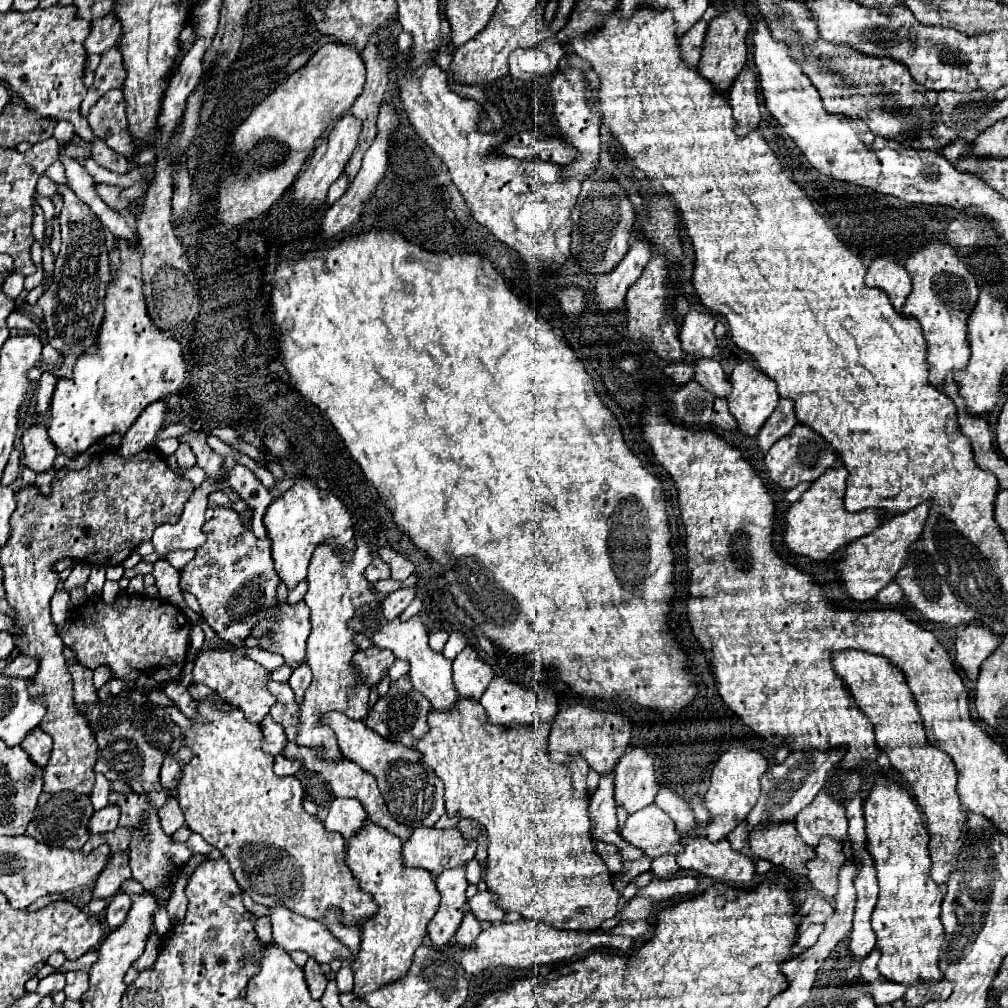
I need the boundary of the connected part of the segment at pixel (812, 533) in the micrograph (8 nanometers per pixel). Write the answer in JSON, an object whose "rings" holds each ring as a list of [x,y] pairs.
{"rings":[[[846,467],[828,469],[826,475],[816,479],[810,489],[788,509],[786,515],[786,545],[800,555],[810,559],[826,559],[840,545],[852,543],[854,539],[872,533],[886,519],[882,509],[866,509],[858,513],[850,513],[844,507],[844,495],[848,471]]]}

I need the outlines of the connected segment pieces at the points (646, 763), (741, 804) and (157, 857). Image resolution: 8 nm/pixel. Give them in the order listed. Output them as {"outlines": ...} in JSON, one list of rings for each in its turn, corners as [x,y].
{"outlines":[[[[628,747],[624,757],[614,767],[616,775],[616,803],[628,813],[634,813],[654,803],[658,783],[654,761],[644,747]]],[[[730,747],[714,765],[710,777],[710,789],[704,795],[704,805],[710,811],[710,823],[706,827],[706,835],[712,843],[724,839],[740,821],[746,819],[750,809],[756,805],[760,797],[760,777],[766,773],[768,761],[752,749],[746,747]]],[[[110,791],[108,799],[110,799],[110,803],[120,805],[120,809],[122,809],[120,825],[132,829],[132,841],[130,841],[130,849],[128,849],[132,879],[142,883],[142,887],[146,891],[156,891],[156,895],[164,895],[164,899],[168,899],[172,891],[162,889],[162,887],[168,881],[168,875],[176,875],[176,871],[180,871],[180,867],[188,863],[188,859],[192,857],[190,849],[186,847],[186,843],[172,843],[170,835],[166,835],[162,831],[160,819],[156,813],[152,813],[152,805],[146,801],[146,797],[126,797],[124,793]]]]}

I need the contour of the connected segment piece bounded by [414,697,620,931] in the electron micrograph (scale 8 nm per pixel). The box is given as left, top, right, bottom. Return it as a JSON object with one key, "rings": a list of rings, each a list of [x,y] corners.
{"rings":[[[458,699],[452,709],[428,711],[428,733],[414,745],[444,783],[446,813],[478,819],[488,831],[486,881],[498,895],[504,911],[518,911],[528,919],[542,919],[556,927],[592,931],[618,911],[620,895],[612,887],[612,875],[590,841],[586,795],[588,763],[574,755],[566,763],[554,763],[548,755],[550,723],[502,727],[488,721],[486,709],[476,699]]]}

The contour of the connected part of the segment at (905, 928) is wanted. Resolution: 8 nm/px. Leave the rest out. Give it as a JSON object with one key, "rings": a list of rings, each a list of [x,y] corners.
{"rings":[[[878,775],[874,779],[874,787],[870,789],[864,801],[864,819],[866,819],[866,835],[868,835],[868,853],[874,861],[876,879],[880,887],[878,903],[872,913],[872,929],[878,939],[876,947],[882,951],[878,971],[886,979],[906,985],[912,985],[916,981],[938,981],[942,979],[942,973],[938,969],[938,957],[946,943],[946,935],[940,923],[940,903],[944,891],[930,877],[930,855],[928,855],[930,837],[924,827],[922,813],[918,811],[918,805],[910,797],[910,793],[900,783],[888,779],[886,775]]]}

